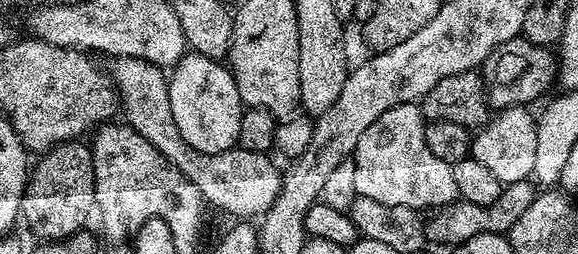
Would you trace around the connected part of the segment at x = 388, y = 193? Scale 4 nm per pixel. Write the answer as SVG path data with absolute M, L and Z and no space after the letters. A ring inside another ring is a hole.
M412 102L392 108L368 124L368 132L360 136L352 155L356 188L361 197L380 200L380 204L389 206L404 204L419 212L425 211L425 206L446 206L458 198L454 167L432 156L426 146L427 125L421 105Z

